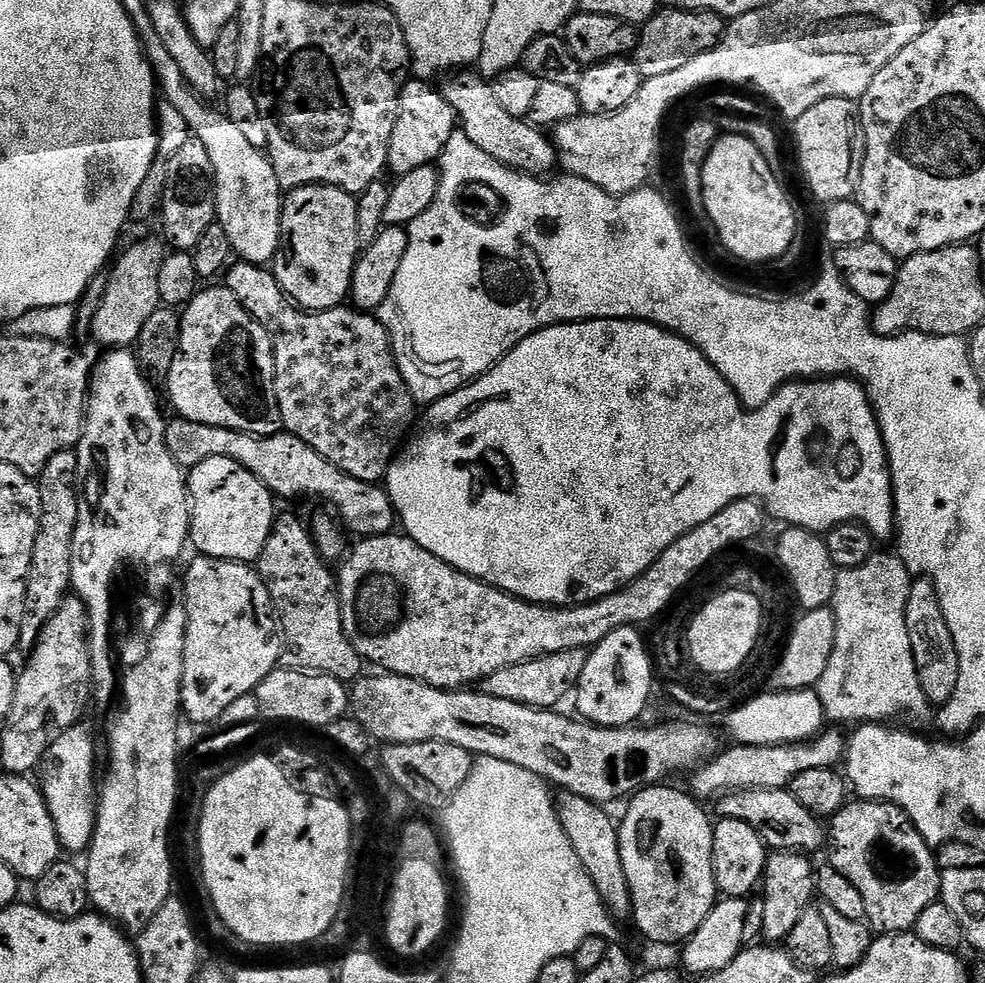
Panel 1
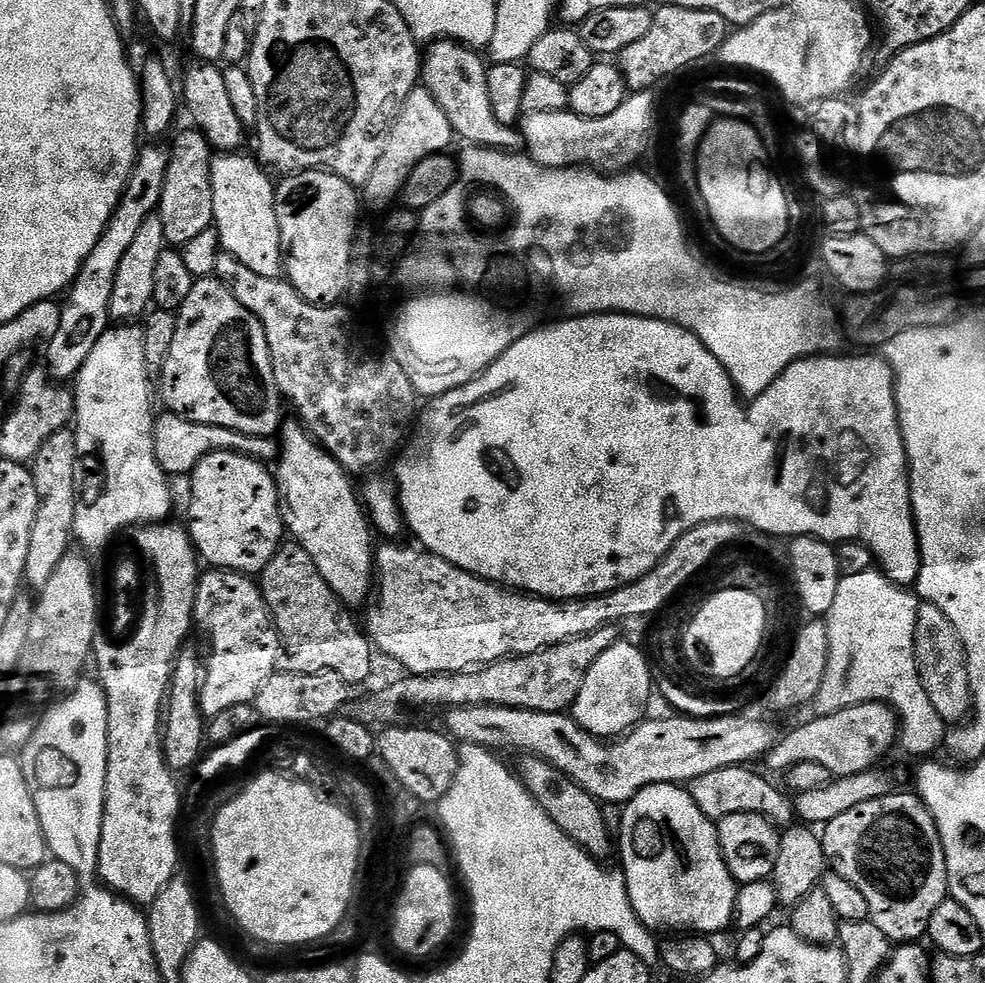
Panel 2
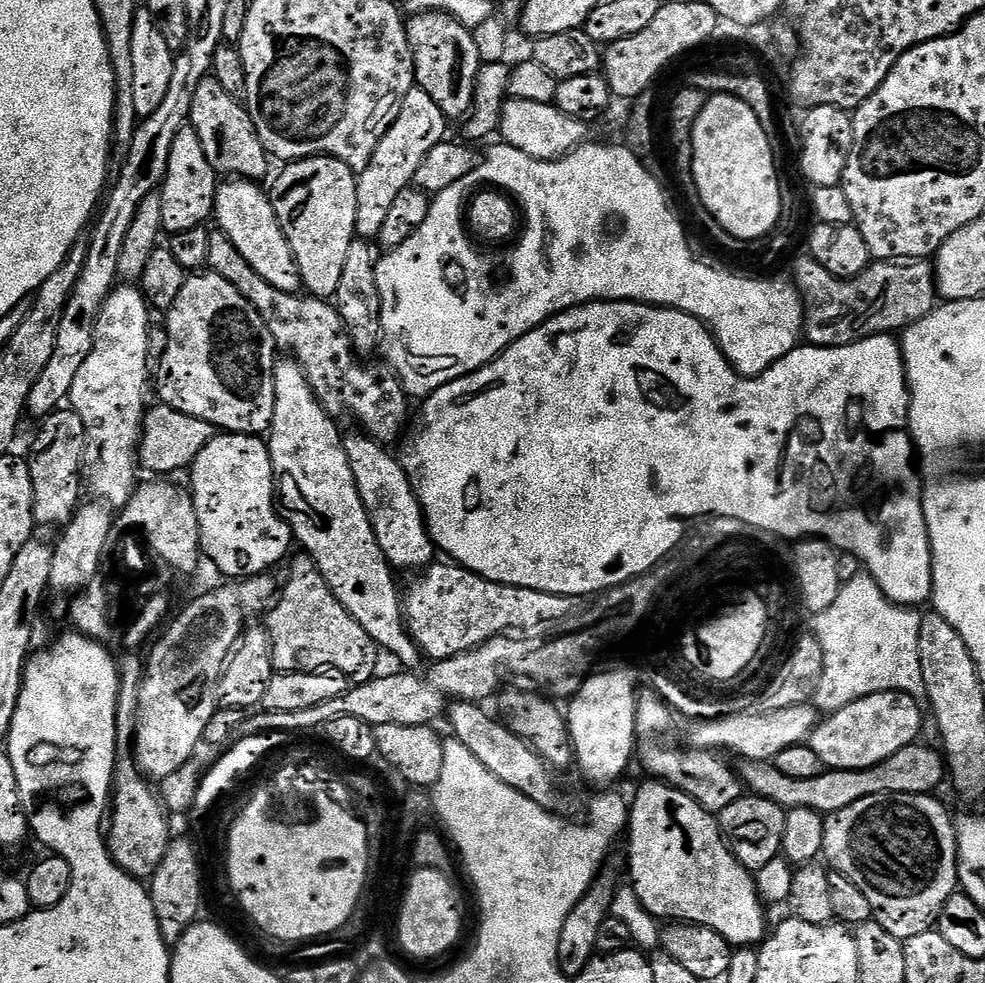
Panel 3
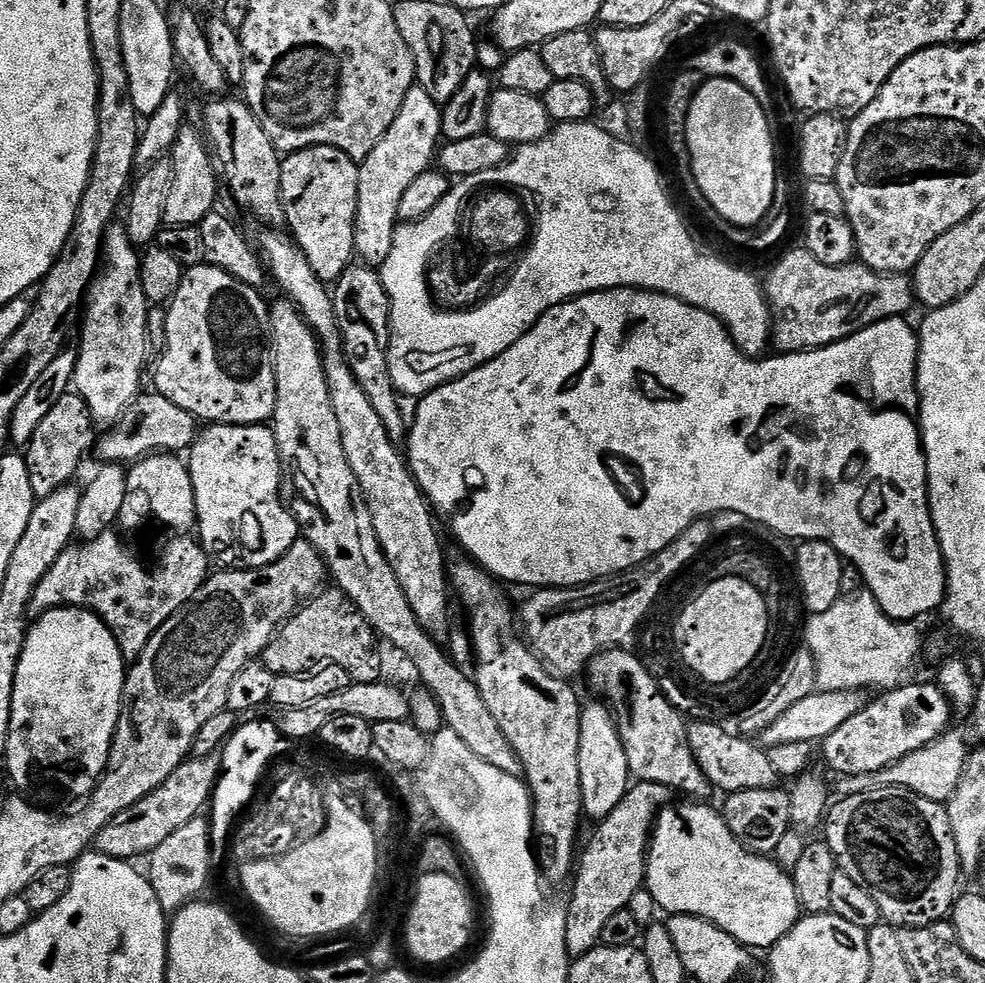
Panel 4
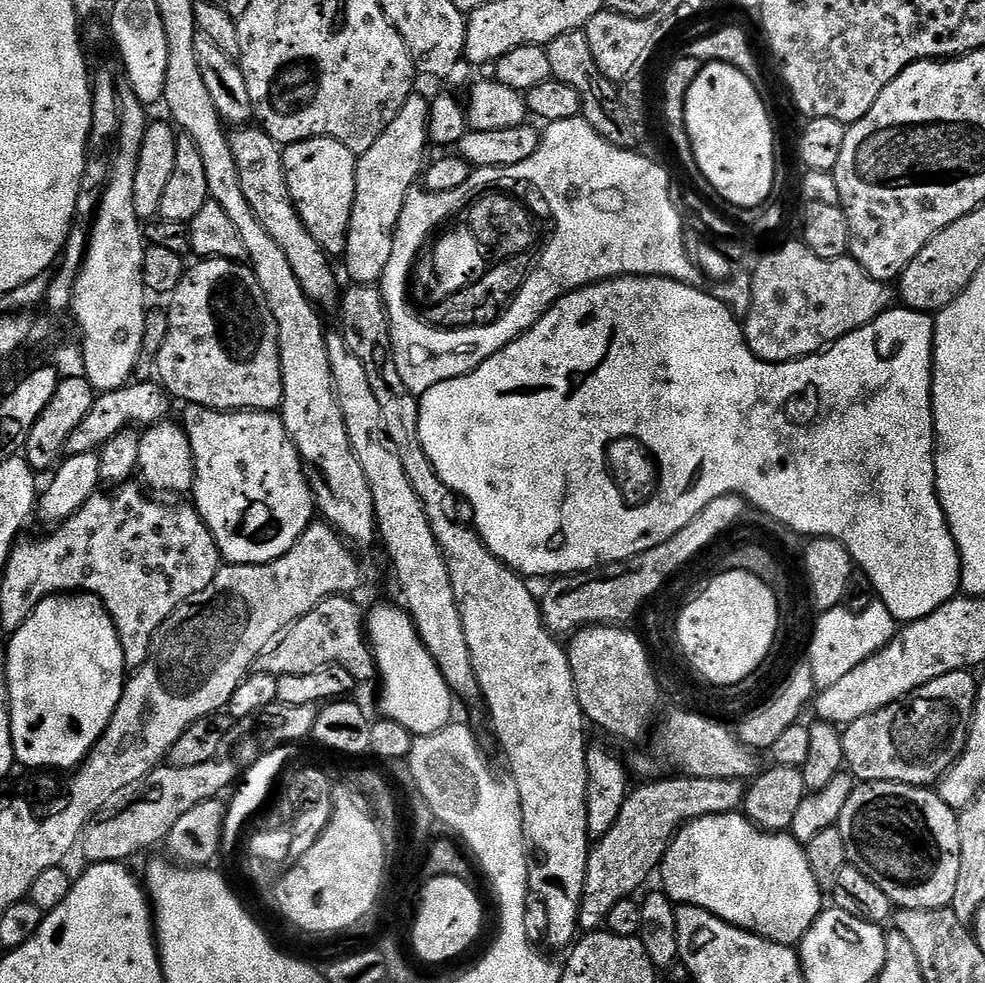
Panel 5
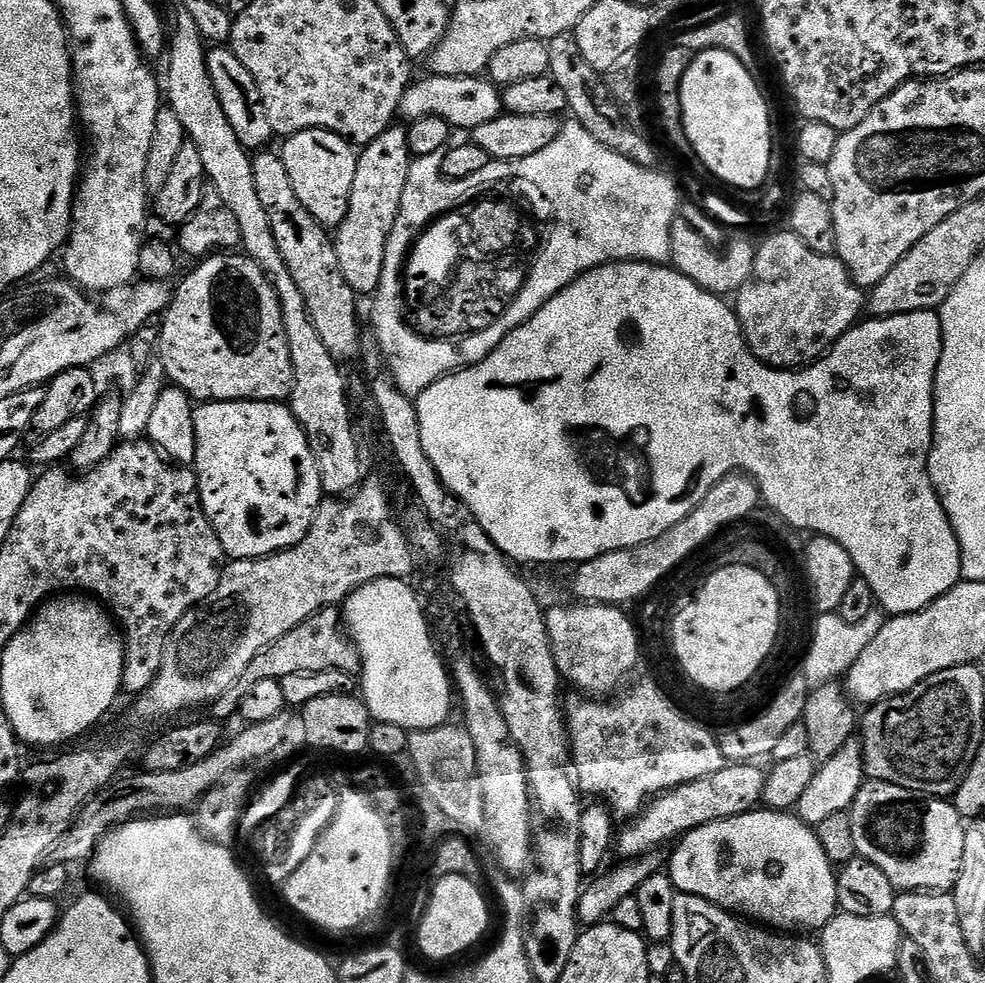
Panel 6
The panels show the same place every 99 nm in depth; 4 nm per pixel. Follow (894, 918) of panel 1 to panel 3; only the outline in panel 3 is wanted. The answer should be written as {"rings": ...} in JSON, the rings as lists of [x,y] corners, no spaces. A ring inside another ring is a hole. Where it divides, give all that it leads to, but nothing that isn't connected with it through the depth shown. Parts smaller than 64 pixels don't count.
{"rings":[[[878,794],[846,806],[846,810],[827,813],[824,821],[823,859],[831,871],[842,874],[866,894],[872,914],[882,930],[899,940],[933,931],[946,902],[958,892],[960,871],[956,865],[956,825],[932,794]]]}

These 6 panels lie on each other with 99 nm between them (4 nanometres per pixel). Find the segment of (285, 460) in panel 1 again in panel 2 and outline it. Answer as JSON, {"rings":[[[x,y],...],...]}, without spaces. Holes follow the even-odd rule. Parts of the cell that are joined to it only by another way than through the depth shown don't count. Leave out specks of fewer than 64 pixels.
{"rings":[[[164,410],[155,417],[156,422],[156,457],[162,470],[169,477],[187,477],[212,452],[241,452],[244,456],[261,462],[272,462],[278,456],[278,444],[271,436],[247,436],[234,430],[226,430],[222,426],[210,426],[190,422],[171,410]]]}

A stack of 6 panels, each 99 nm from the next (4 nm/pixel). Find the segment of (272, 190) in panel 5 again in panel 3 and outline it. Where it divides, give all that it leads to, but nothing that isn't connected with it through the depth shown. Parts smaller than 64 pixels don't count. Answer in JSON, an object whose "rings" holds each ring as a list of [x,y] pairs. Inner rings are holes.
{"rings":[[[211,74],[204,79],[202,86],[198,86],[198,94],[194,94],[190,124],[191,127],[195,128],[198,138],[202,138],[202,148],[206,150],[206,158],[210,158],[210,166],[214,166],[217,174],[229,172],[227,174],[229,177],[257,182],[264,182],[264,179],[267,178],[270,153],[264,147],[264,143],[256,132],[256,124],[252,121],[252,113],[237,97],[226,94],[226,90],[222,90],[222,82],[218,82],[215,76]]]}

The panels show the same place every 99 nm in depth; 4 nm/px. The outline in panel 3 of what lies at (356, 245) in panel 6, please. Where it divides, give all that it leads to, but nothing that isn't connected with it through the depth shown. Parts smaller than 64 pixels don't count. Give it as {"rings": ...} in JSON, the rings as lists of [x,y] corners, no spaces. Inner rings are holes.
{"rings":[[[418,86],[412,87],[404,105],[396,113],[396,121],[390,130],[378,142],[378,150],[374,150],[374,158],[360,171],[356,185],[358,186],[358,218],[356,219],[357,237],[369,242],[379,237],[380,231],[386,226],[386,218],[390,215],[390,208],[402,190],[406,190],[416,179],[416,171],[422,166],[422,160],[434,146],[438,146],[446,136],[444,131],[450,124],[449,117],[438,110],[438,102],[426,94]]]}

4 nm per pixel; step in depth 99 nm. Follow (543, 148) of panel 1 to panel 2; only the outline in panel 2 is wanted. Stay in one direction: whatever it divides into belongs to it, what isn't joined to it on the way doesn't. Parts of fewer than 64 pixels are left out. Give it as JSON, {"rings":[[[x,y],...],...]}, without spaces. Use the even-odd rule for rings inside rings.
{"rings":[[[439,39],[427,45],[422,56],[422,87],[430,90],[434,102],[446,110],[446,118],[450,118],[450,126],[457,137],[460,136],[468,146],[478,148],[499,148],[501,150],[520,150],[524,148],[524,133],[520,130],[510,130],[509,125],[500,124],[494,118],[494,110],[490,106],[490,90],[486,90],[488,68],[480,61],[481,53],[473,50],[458,40]]]}

